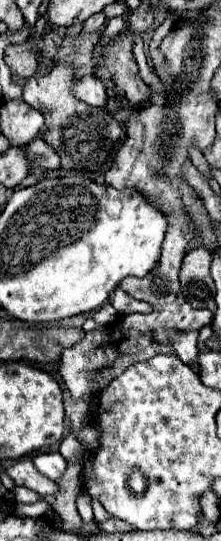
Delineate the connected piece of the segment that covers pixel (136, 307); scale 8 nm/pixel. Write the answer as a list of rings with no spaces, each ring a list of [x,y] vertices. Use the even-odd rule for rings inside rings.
[[[115,292],[113,298],[111,298],[111,304],[115,306],[115,310],[117,310],[121,316],[127,316],[127,314],[133,313],[147,314],[153,310],[151,306],[147,306],[145,302],[137,302],[135,298],[131,298],[127,292]]]

